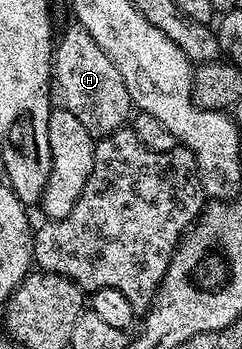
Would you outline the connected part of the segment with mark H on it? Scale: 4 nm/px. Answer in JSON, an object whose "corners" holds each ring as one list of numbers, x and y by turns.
{"corners":[[79,26,71,27,65,30,61,40,59,37,54,48,55,87,60,87,60,96,64,99,61,100,63,107,68,108,70,114,74,114,74,118,78,118,78,122,82,122,82,126,86,126,86,130,92,137,111,136,112,133,129,123,130,113,134,108,130,94,126,90,126,82,122,82,122,74,118,74,118,66,114,66,114,62,110,62,110,58,106,58,106,54,102,54,102,46,98,46,98,42,94,42,94,38,90,38,88,31]]}

